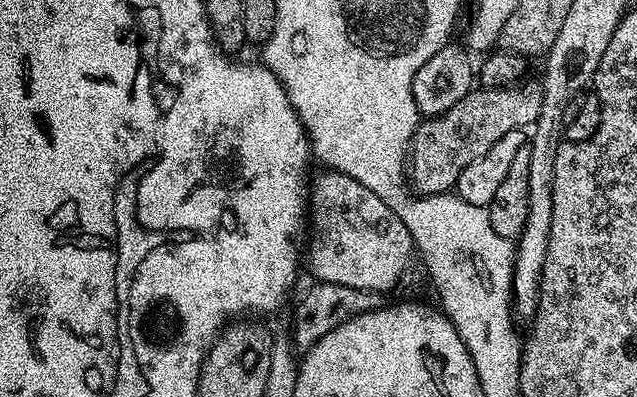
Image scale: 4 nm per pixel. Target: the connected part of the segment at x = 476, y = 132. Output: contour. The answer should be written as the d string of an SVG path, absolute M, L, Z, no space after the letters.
M507 85L489 89L471 89L442 115L426 117L414 128L408 156L408 182L419 196L445 195L457 188L460 173L471 161L477 161L504 137L504 133L522 131L538 120L542 104L541 90L525 95L521 86Z

